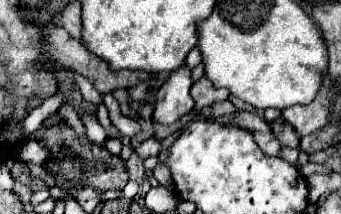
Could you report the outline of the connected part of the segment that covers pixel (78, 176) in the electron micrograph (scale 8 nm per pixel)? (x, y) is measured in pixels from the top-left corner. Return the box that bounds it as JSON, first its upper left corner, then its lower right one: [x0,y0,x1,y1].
[39,122,129,196]

